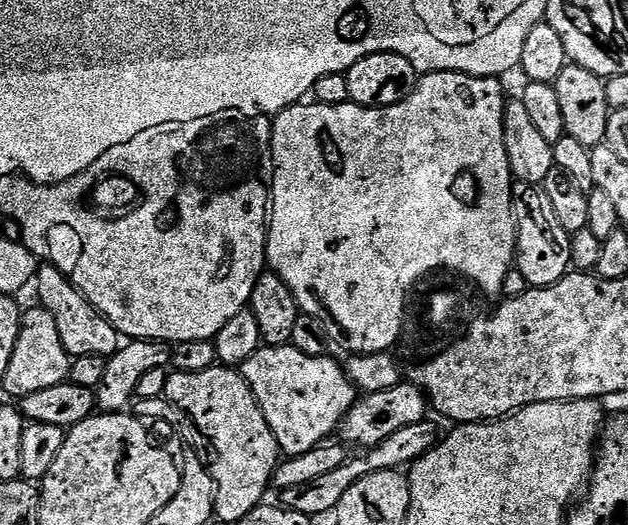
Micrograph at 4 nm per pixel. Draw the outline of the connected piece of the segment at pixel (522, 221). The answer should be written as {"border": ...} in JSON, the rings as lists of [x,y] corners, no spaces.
{"border":[[[517,182],[513,187],[513,219],[517,221],[517,253],[515,255],[516,273],[521,273],[521,278],[529,288],[540,288],[543,286],[554,286],[559,279],[565,277],[571,270],[571,244],[569,243],[570,234],[563,228],[563,224],[559,224],[559,220],[555,216],[555,208],[551,208],[551,200],[547,200],[547,192],[541,186],[528,186],[526,182]]]}

